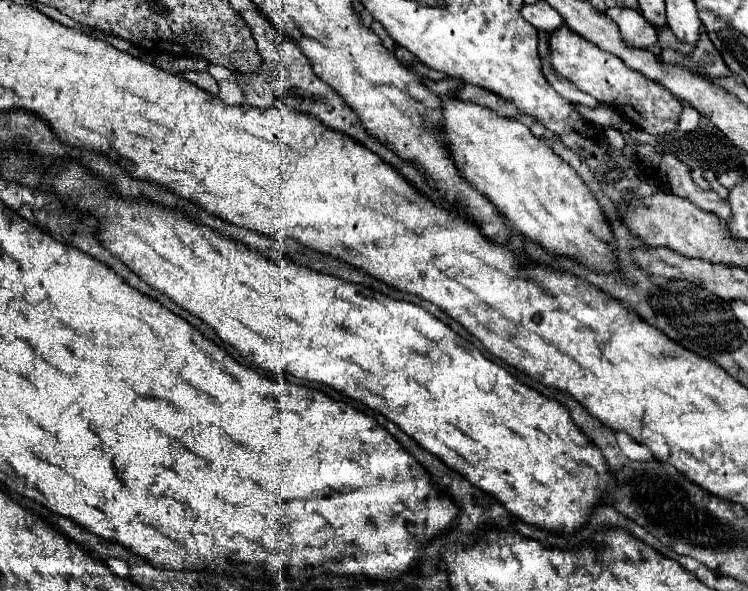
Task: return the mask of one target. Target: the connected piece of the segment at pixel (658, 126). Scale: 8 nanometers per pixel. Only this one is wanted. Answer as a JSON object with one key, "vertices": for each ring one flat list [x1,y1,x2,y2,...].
{"vertices":[[558,28,550,36,550,58,552,58,552,68,568,78,578,90,590,94,602,104,614,106,620,110,624,116,628,116,636,126,644,128,648,134,662,136,668,134,670,130,676,130,678,118,684,110,682,102,668,92,664,86,648,80,640,72,628,68,618,56,608,54,600,50,596,44,580,38,580,34,564,28]]}

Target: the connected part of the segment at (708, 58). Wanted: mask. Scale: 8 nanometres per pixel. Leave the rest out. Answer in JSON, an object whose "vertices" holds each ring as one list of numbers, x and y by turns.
{"vertices":[[706,32,700,34,700,44,692,52,692,62,700,64,700,72,712,80,722,78,722,76,732,76,732,72,724,64,720,52,714,48]]}

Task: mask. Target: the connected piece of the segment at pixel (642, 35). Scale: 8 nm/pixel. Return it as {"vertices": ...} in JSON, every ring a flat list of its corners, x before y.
{"vertices":[[610,8,606,14,616,20,624,40,632,46,652,48,658,42,658,28,652,26,638,10,634,8]]}

